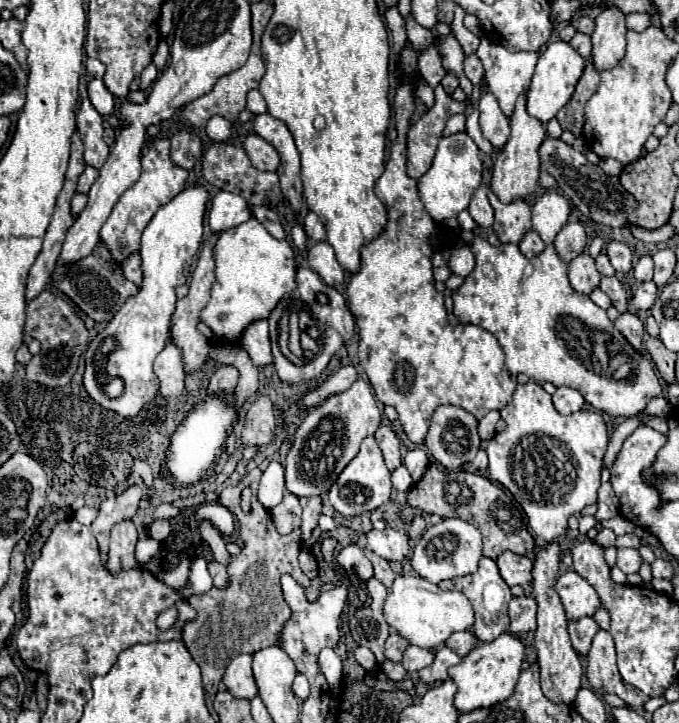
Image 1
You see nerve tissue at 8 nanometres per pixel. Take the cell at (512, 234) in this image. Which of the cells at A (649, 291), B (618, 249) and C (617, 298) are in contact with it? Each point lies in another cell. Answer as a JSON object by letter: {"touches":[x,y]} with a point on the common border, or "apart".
{"A":"apart","B":"apart","C":"apart"}

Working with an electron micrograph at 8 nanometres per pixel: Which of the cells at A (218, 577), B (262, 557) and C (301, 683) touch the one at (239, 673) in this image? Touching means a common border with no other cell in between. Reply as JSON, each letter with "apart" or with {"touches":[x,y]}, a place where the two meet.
{"A":"apart","B":{"touches":[229,663]},"C":"apart"}

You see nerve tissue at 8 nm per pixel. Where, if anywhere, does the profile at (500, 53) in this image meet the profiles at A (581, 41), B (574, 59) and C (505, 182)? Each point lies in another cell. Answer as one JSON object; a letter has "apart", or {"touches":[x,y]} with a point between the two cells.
{"A":"apart","B":{"touches":[533,71]},"C":{"touches":[514,103]}}

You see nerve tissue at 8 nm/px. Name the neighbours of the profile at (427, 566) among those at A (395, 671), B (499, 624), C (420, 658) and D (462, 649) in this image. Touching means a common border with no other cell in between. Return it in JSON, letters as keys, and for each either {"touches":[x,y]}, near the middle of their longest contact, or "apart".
{"A":"apart","B":{"touches":[472,572]},"C":"apart","D":"apart"}

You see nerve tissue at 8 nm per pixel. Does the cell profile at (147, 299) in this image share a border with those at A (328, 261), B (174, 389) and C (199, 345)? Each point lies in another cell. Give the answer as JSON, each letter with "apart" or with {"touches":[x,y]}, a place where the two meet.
{"A":"apart","B":{"touches":[153,369]},"C":{"touches":[171,319]}}

